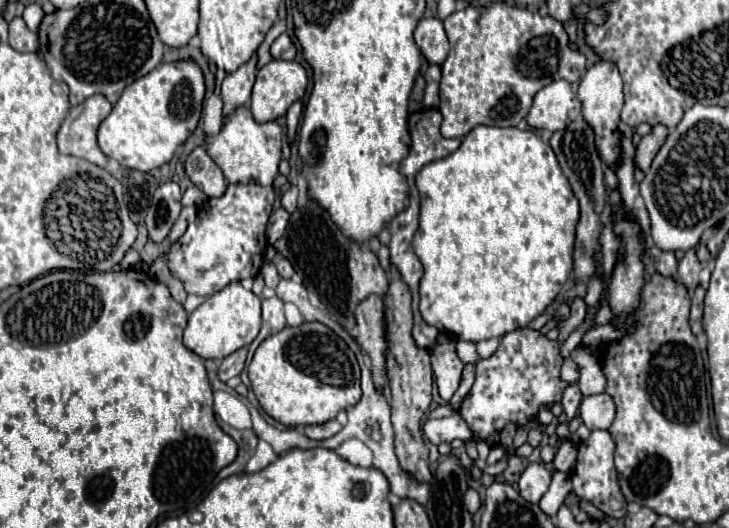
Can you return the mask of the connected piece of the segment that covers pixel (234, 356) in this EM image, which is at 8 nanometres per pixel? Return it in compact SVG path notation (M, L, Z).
M240 348L236 352L232 352L230 356L226 356L222 362L220 362L220 368L218 368L218 378L222 382L228 382L232 376L238 376L244 368L244 362L246 362L246 348Z

